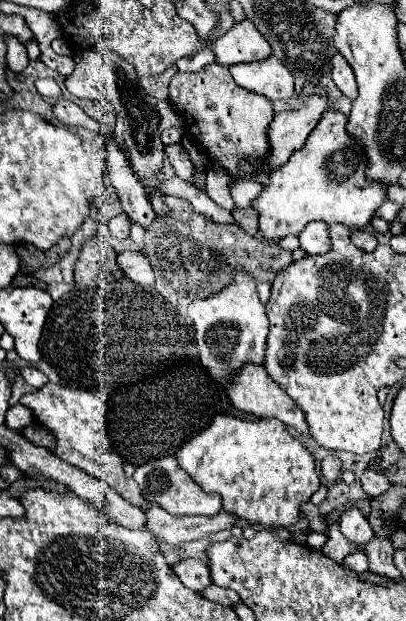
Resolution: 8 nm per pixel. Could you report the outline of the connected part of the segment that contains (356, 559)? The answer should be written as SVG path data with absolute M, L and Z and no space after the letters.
M355 552L355 554L345 556L345 566L355 570L355 572L365 572L369 568L369 562L367 562L367 556L363 552Z

